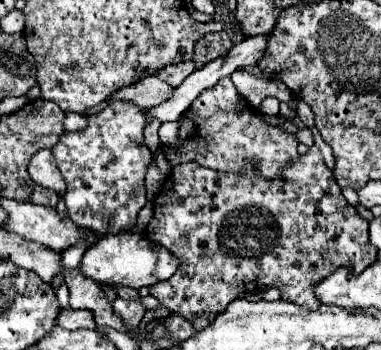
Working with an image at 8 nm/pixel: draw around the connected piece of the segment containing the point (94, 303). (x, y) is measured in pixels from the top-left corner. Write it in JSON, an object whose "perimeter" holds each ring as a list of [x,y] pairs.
{"perimeter":[[[77,268],[65,272],[65,284],[69,286],[69,292],[71,292],[71,308],[91,310],[97,326],[111,326],[115,330],[125,328],[125,324],[121,324],[121,320],[117,320],[117,316],[113,316],[111,302],[101,292],[101,286],[93,284],[93,280],[81,276],[81,272],[77,272]]]}

